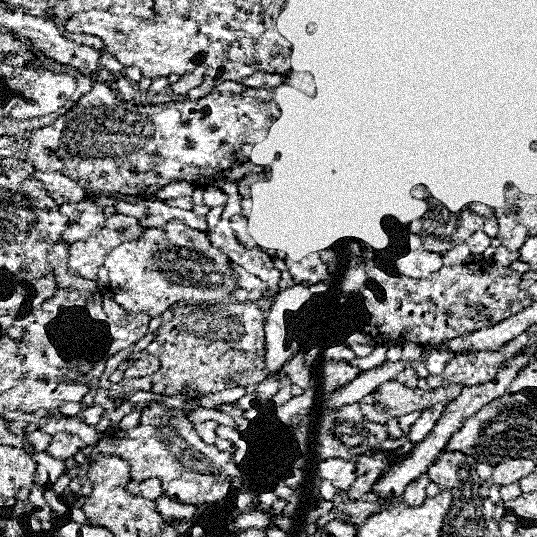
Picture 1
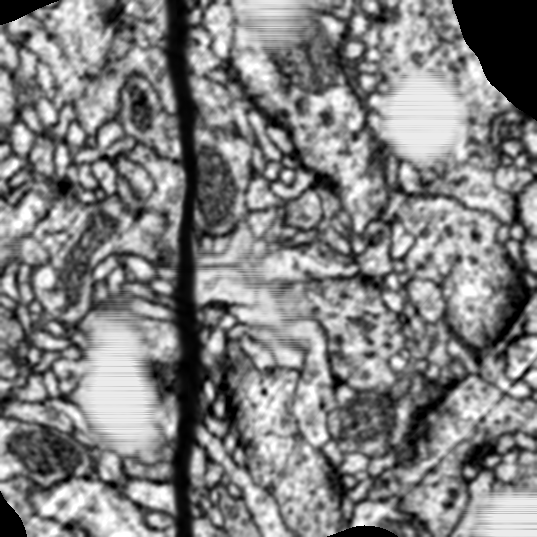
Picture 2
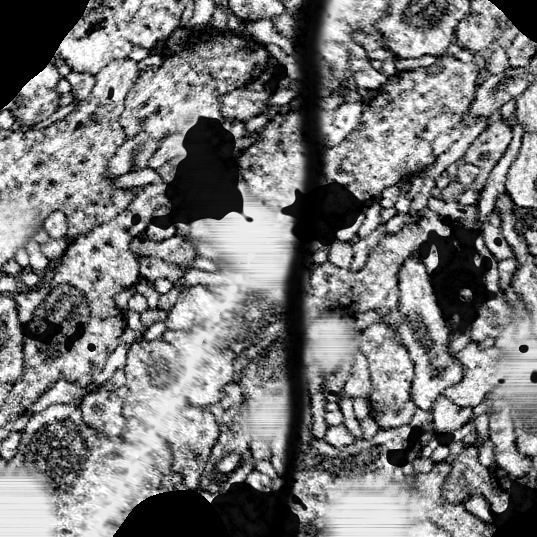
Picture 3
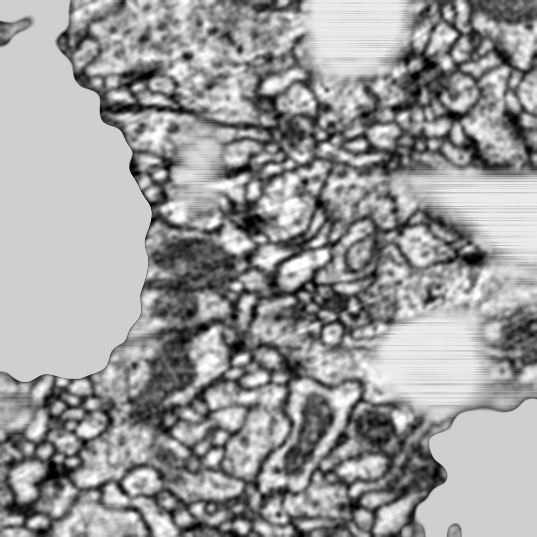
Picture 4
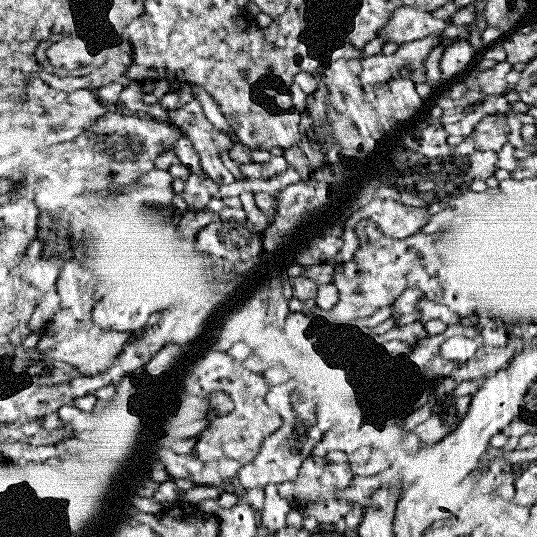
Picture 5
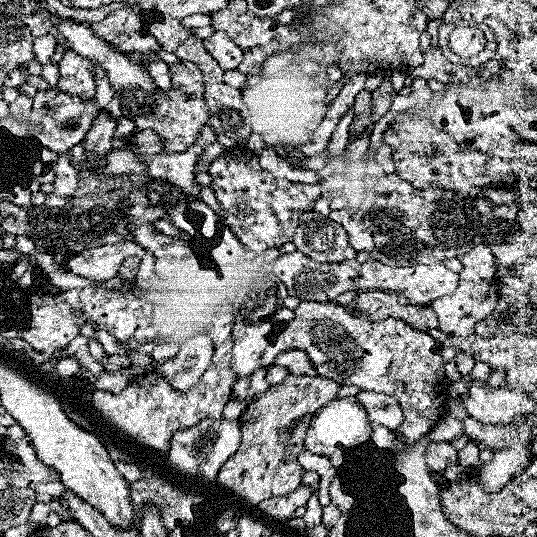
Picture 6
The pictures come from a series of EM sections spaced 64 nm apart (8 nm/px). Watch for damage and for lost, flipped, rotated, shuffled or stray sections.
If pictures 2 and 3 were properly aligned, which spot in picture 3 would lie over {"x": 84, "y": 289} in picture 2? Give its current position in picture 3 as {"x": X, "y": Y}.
{"x": 365, "y": 443}

